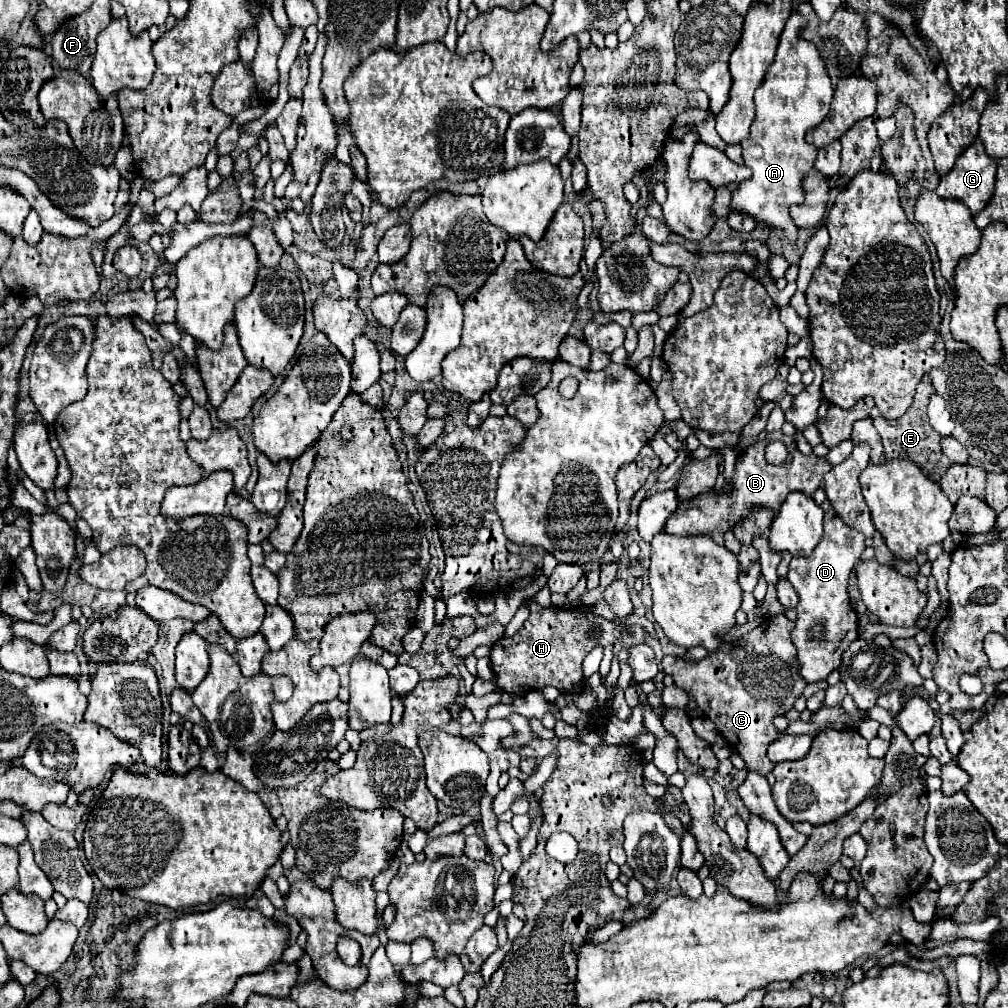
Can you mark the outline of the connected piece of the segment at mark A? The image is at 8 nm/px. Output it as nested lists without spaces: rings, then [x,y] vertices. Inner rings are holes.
[[[793,11],[779,37],[775,61],[769,65],[765,79],[755,93],[757,115],[749,137],[741,141],[743,163],[751,167],[753,175],[739,183],[737,191],[731,193],[729,205],[729,213],[743,213],[757,223],[783,229],[793,245],[799,241],[799,227],[795,227],[789,207],[799,205],[805,199],[803,177],[813,169],[817,157],[817,147],[805,141],[805,133],[827,117],[833,99],[833,85],[825,73],[825,65],[821,65],[817,49],[799,35],[799,29],[803,27],[805,19]]]

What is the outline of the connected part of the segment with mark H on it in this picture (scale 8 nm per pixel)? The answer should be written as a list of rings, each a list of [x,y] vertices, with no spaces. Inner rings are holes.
[[[529,603],[529,609],[531,609],[531,615],[523,623],[523,627],[511,639],[503,637],[501,641],[497,641],[495,647],[491,649],[491,669],[497,675],[497,685],[503,691],[513,693],[513,695],[521,695],[525,691],[541,689],[541,687],[547,687],[547,685],[555,685],[563,693],[583,693],[583,689],[581,689],[583,687],[581,663],[583,663],[585,655],[595,645],[591,639],[585,637],[587,629],[593,623],[599,623],[601,639],[617,639],[625,631],[625,625],[615,623],[615,621],[607,621],[601,615],[595,615],[591,611],[585,613],[581,607],[545,607],[545,609],[541,609],[541,605],[537,605],[537,603]]]

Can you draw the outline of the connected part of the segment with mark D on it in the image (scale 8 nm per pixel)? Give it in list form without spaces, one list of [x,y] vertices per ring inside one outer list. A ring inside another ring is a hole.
[[[833,517],[825,521],[825,533],[819,541],[817,549],[813,549],[807,557],[793,557],[787,571],[787,581],[799,595],[797,603],[797,627],[791,631],[793,645],[797,649],[797,659],[801,663],[803,679],[811,683],[825,681],[831,671],[841,665],[841,653],[859,637],[859,619],[857,613],[851,609],[851,601],[847,595],[849,575],[855,563],[861,559],[865,551],[865,535],[851,529],[841,521],[841,517]],[[813,623],[825,625],[825,641],[823,643],[809,643],[809,629]]]

